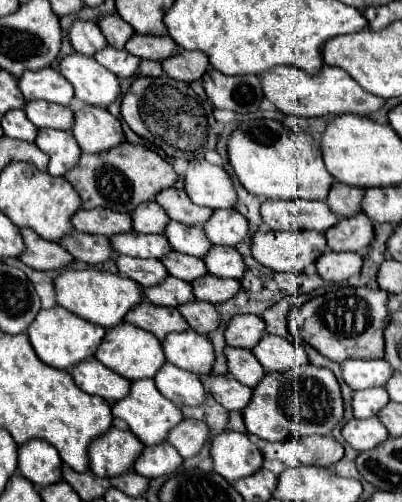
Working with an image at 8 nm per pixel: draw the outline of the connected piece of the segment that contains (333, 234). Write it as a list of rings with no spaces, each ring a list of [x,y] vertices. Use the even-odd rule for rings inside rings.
[[[366,214],[342,218],[332,228],[328,228],[324,236],[328,248],[336,252],[360,252],[364,246],[368,246],[368,242],[372,242],[372,222],[366,218]]]

